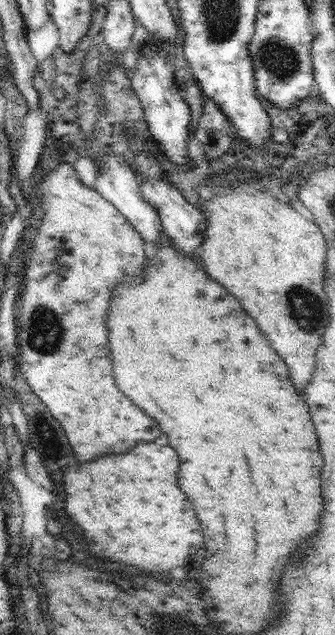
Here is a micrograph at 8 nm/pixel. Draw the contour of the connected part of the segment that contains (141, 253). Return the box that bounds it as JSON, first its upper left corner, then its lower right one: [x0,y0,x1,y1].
[17,162,158,464]

